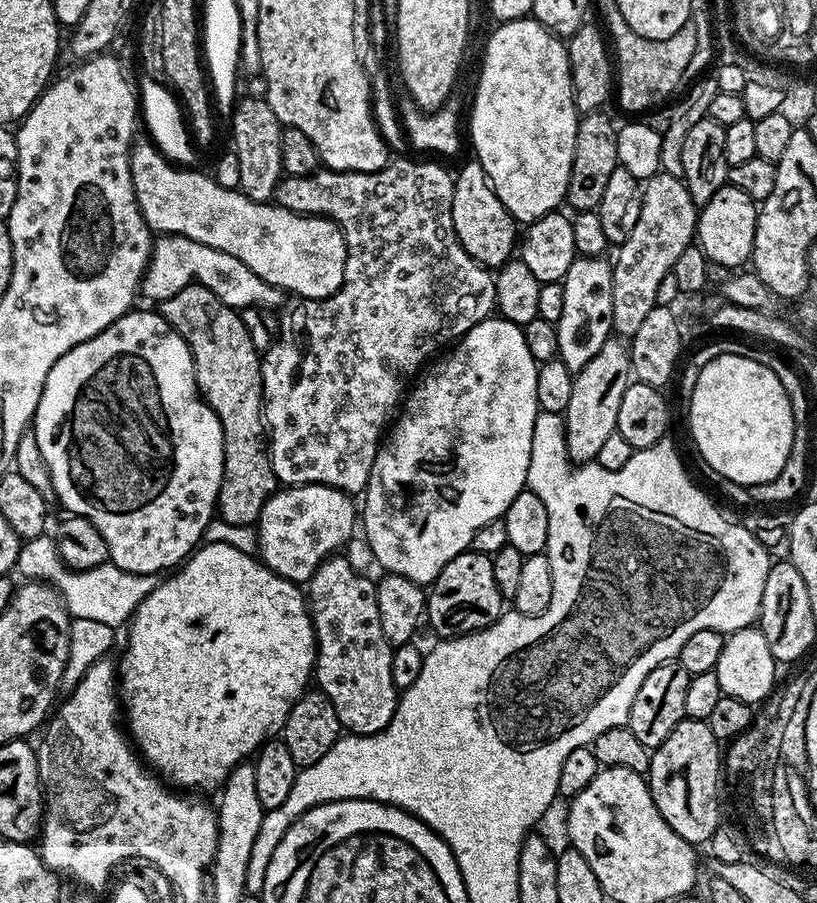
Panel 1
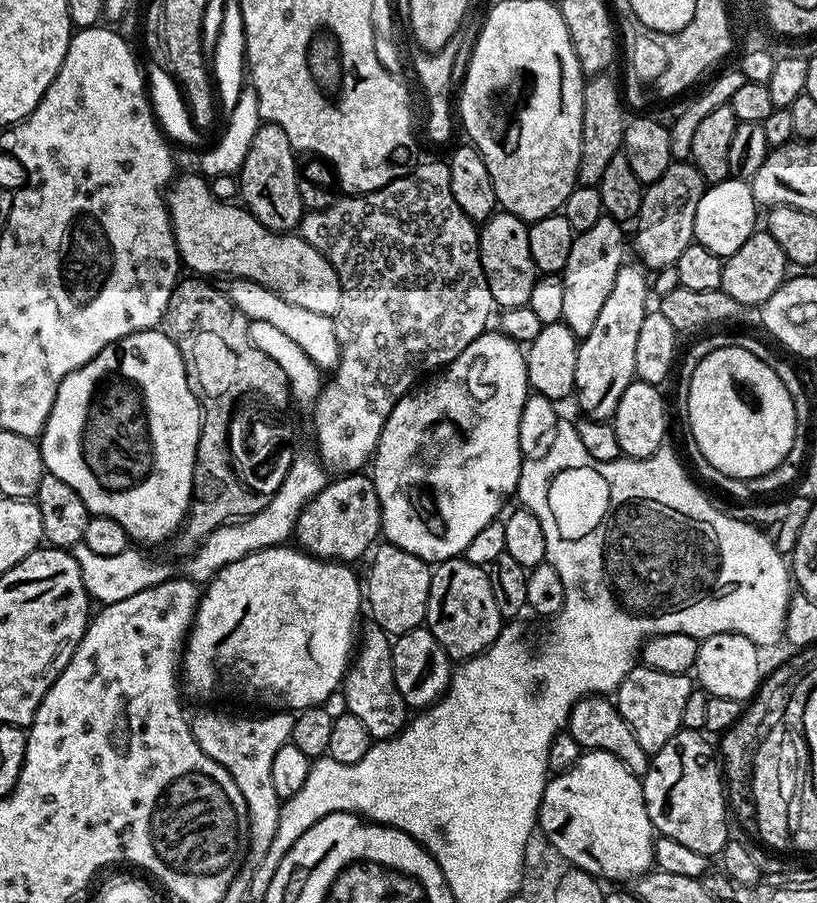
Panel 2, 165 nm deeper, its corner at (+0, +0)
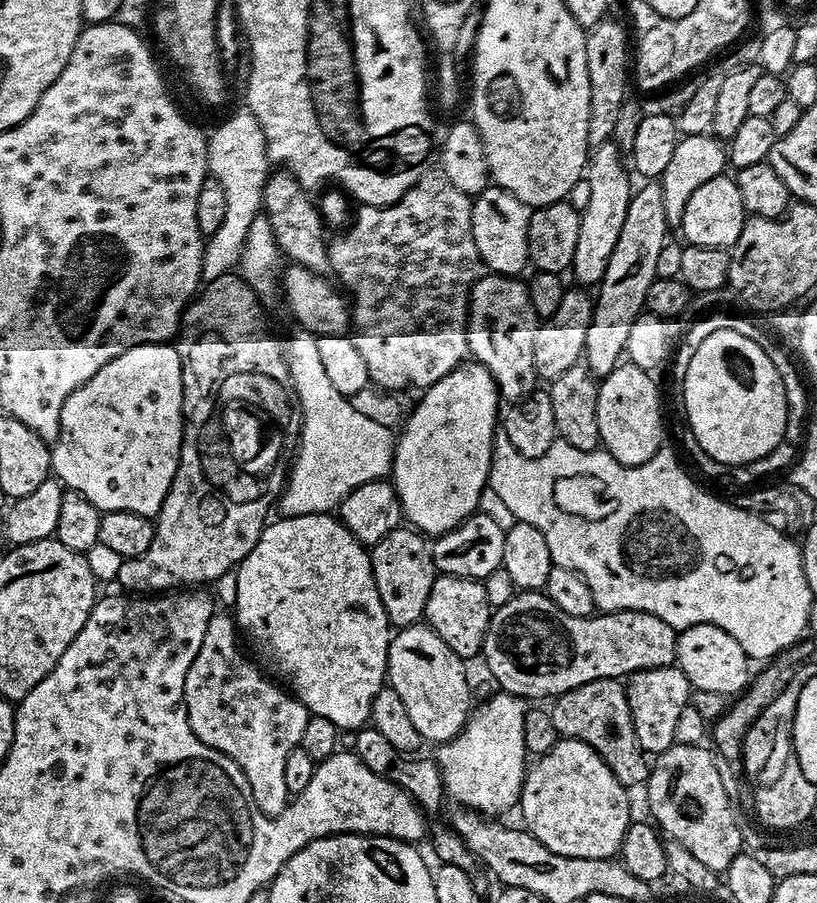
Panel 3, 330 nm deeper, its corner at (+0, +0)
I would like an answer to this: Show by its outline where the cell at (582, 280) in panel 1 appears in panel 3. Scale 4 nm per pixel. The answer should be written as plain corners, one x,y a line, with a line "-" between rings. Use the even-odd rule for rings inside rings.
609,142
606,144
598,144
595,145
594,151
591,153
590,159
586,165
586,179
590,182
590,202
586,202
586,206
580,212
580,229
578,230
578,246
574,246
574,258
572,259
572,267
570,269
571,275
576,275
577,285
580,286
588,286
584,284
592,284
592,286
599,285
600,279
606,274
606,266
610,262
610,254
614,254
614,245
618,243
618,234
622,234
622,222
626,222
626,210
630,206
630,202
632,201
632,194
634,191
634,184
631,184
628,181
628,172
629,169
626,167
624,169
624,164
622,161
622,153
619,148
616,147
615,144

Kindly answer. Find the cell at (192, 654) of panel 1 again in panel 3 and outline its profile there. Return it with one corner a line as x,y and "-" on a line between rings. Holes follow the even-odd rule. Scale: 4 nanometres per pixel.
319,512
318,514
306,514
305,516
276,518
273,524
271,521
265,527
264,532
254,546
254,550
250,550
250,554
246,554
246,558
240,561
235,569
235,574
238,582
238,594
234,605
236,626
243,635
245,632
256,643
257,654
268,663
269,669
267,668
267,671
273,677
283,681
287,691
296,699
302,701
311,715
330,718
330,722
334,722
336,727
341,730
359,730
365,727
369,723
372,714
374,698
386,684
388,641
390,639
390,625
386,618
386,610
382,610
382,598
378,598
378,586
374,586
372,558
369,549
361,544
352,535
352,531
344,525
344,521
335,515

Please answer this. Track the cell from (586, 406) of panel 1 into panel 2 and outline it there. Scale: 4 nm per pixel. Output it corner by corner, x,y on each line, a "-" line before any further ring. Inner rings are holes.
639,262
621,264
614,278
614,286
611,287
590,334
579,341
578,366
574,369
574,400
580,403
580,408
584,411
581,413
589,420
611,421
616,415
616,407
626,386
637,379
634,346
638,346
642,322
650,311
648,296
650,297
650,276
644,265

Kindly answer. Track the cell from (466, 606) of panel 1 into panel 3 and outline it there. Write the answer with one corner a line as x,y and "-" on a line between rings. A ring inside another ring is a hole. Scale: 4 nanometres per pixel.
440,574
437,575
434,586
430,586
430,598
426,602
424,620
427,627
436,632
438,638
442,638
442,642
446,642
446,646
450,646
450,650
454,650
454,654
458,654
462,658
469,658
468,656
479,657
484,646
486,630
488,629
488,623
493,611
494,609
486,598
486,590
481,581
471,580
465,576
446,576

